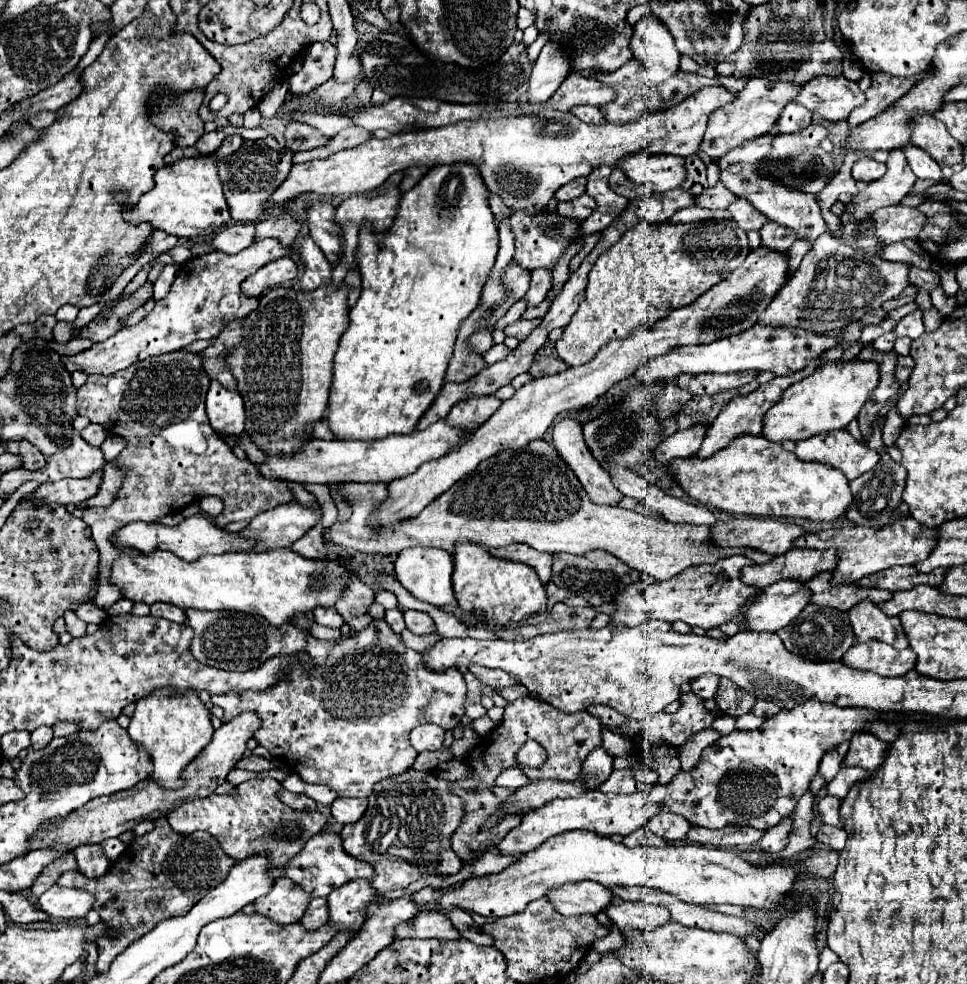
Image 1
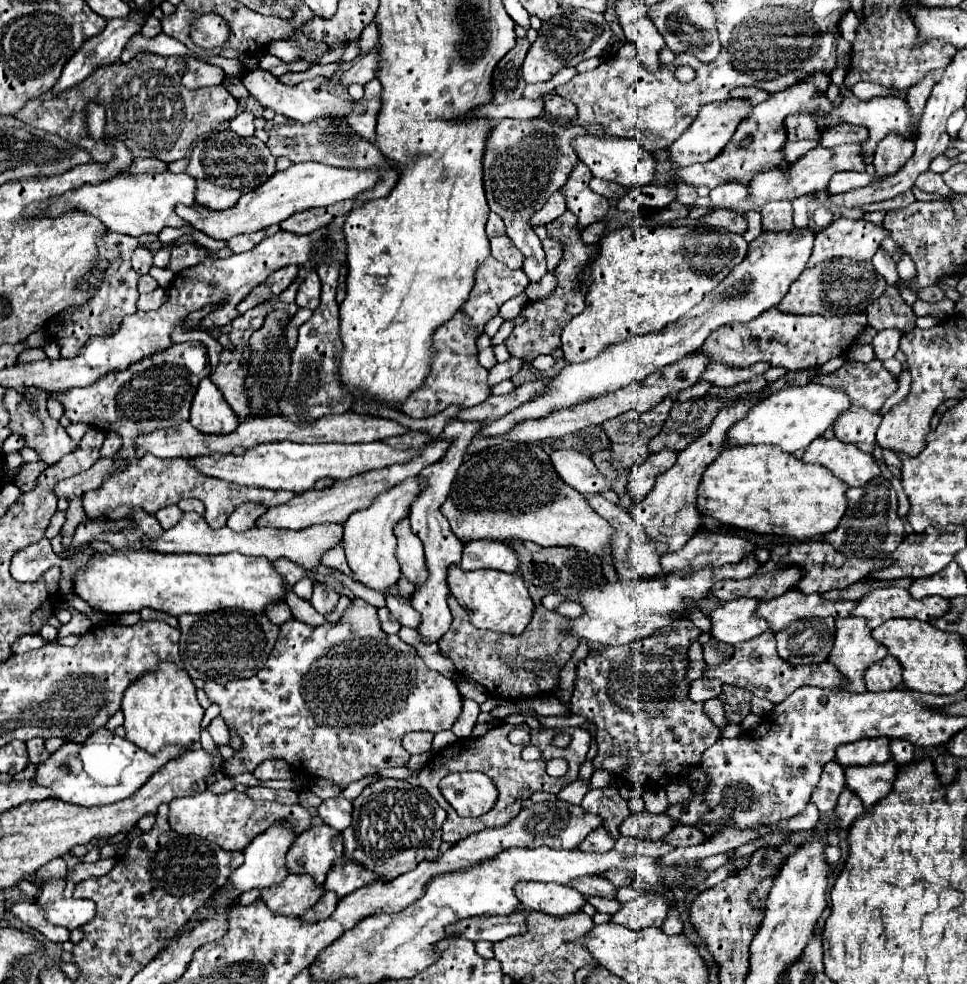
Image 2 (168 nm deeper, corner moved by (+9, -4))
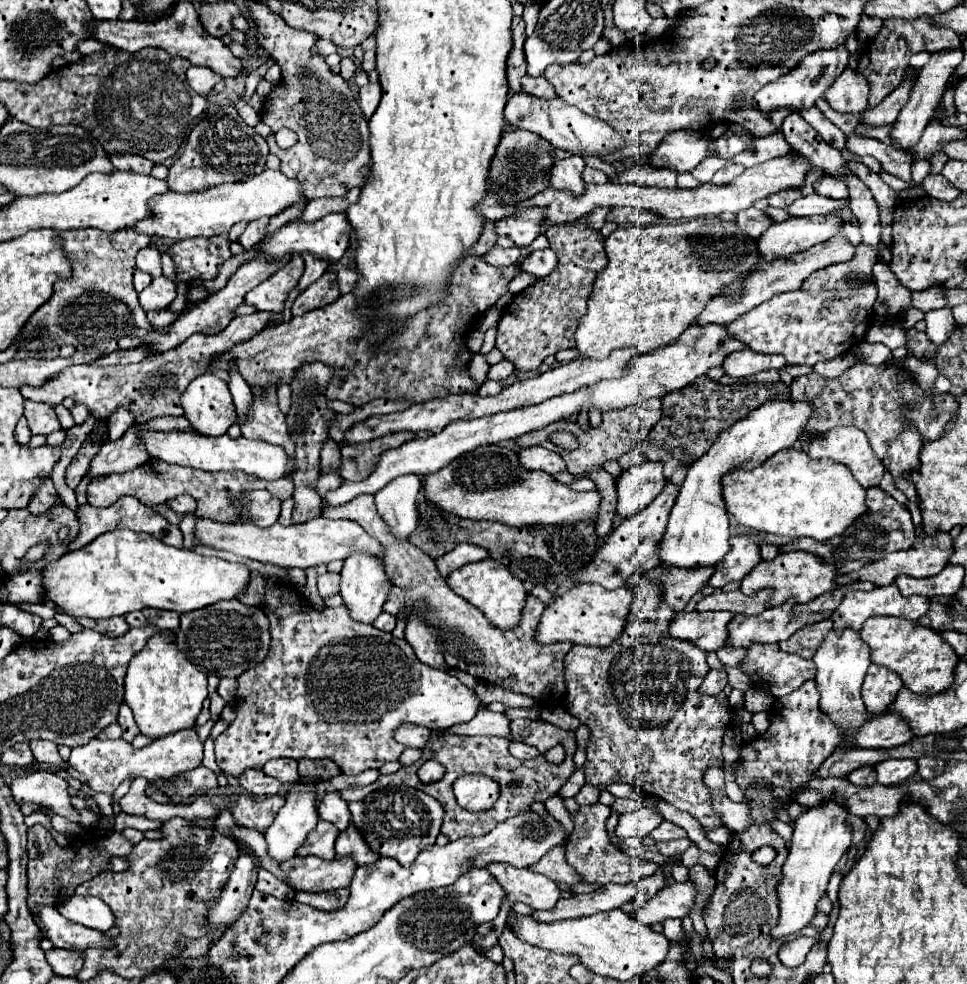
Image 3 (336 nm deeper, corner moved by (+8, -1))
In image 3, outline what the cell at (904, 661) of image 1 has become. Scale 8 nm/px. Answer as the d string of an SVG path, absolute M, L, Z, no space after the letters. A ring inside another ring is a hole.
M871 664L863 682L863 692L861 692L867 712L869 714L883 712L883 708L887 708L891 700L895 700L901 686L903 686L903 680L893 670Z

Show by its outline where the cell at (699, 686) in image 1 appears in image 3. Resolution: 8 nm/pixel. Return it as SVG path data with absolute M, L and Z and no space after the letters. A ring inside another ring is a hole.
M709 670L703 678L703 684L699 686L701 694L719 694L727 686L727 672L725 670Z

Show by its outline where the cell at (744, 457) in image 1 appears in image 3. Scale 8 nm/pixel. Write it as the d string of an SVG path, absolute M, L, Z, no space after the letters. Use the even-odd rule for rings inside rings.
M795 448L781 450L751 470L735 468L727 472L721 478L721 488L725 508L739 524L787 540L803 536L827 540L841 534L867 510L865 488L859 486L849 468L833 460L811 460Z

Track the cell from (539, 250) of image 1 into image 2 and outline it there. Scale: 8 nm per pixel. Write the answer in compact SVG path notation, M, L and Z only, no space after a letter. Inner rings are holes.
M502 235L502 237L494 237L490 241L492 245L492 257L506 263L510 269L520 269L522 267L522 253L518 251L518 247L514 247L514 243L510 241L510 237Z

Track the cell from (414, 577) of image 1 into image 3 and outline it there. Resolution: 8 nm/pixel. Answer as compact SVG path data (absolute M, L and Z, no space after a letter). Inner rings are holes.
M401 476L375 494L379 516L389 526L389 532L399 540L407 540L411 532L417 528L419 490L421 490L419 476Z

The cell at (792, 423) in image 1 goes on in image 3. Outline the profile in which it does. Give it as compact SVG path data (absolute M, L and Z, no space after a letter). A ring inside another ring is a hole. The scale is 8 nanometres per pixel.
M767 400L759 408L751 410L743 420L723 430L715 444L689 468L677 502L669 514L669 524L659 552L661 562L675 564L679 568L715 566L729 548L729 516L725 512L725 502L721 496L721 476L737 466L755 468L757 464L763 464L767 458L771 458L775 452L793 448L793 444L801 440L813 412L815 406L807 400Z

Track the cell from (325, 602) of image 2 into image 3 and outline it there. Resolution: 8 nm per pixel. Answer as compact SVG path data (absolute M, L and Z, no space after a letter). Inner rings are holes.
M323 574L317 578L317 588L319 588L319 594L321 598L327 598L327 596L333 596L339 592L339 574Z

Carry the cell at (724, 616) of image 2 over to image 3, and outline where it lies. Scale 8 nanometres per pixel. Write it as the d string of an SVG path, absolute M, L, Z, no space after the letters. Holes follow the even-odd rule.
M681 612L671 622L669 634L679 640L691 640L701 650L719 650L727 642L727 630L733 612Z

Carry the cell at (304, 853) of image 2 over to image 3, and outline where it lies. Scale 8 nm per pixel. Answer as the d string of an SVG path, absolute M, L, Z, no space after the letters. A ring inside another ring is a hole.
M319 820L317 828L307 836L303 848L299 848L297 856L317 856L323 860L333 860L335 858L335 840L339 836L339 830L335 824Z

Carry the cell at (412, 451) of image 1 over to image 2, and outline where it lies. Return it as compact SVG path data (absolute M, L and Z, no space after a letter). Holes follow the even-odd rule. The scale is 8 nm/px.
M278 441L278 443L260 443L254 449L244 451L242 455L234 453L214 453L214 455L200 455L200 457L186 457L194 469L208 477L224 479L238 485L256 485L266 489L288 489L294 493L302 493L314 489L314 483L324 477L332 479L348 479L352 475L390 467L394 463L406 463L420 453L420 447L412 447L406 451L398 451L382 441L374 443L322 443L322 445L304 445L292 441Z

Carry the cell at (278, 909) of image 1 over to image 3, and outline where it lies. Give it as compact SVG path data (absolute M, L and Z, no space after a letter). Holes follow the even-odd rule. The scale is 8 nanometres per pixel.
M297 856L281 868L285 868L289 878L287 886L295 892L331 892L337 888L347 888L355 874L355 864L351 864L351 860L325 862L315 856Z

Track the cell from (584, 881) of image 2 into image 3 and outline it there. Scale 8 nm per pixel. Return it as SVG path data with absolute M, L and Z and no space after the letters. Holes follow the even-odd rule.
M557 848L555 852L547 852L547 856L543 860L539 860L537 864L531 866L531 870L539 872L539 874L545 874L549 876L553 882L559 882L559 884L567 884L567 886L573 886L573 884L579 884L581 878L579 874L573 870L573 866L569 866L565 862L565 850L563 848Z

